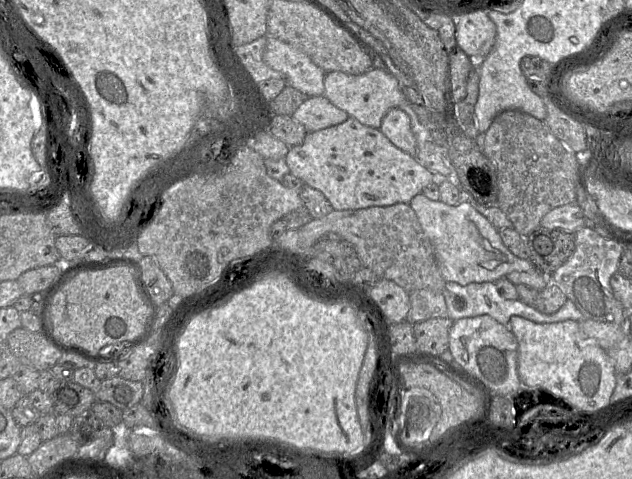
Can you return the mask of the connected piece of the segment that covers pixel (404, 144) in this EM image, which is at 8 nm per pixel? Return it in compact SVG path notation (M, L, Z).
M392 108L384 116L379 129L396 147L416 157L417 141L407 113Z

